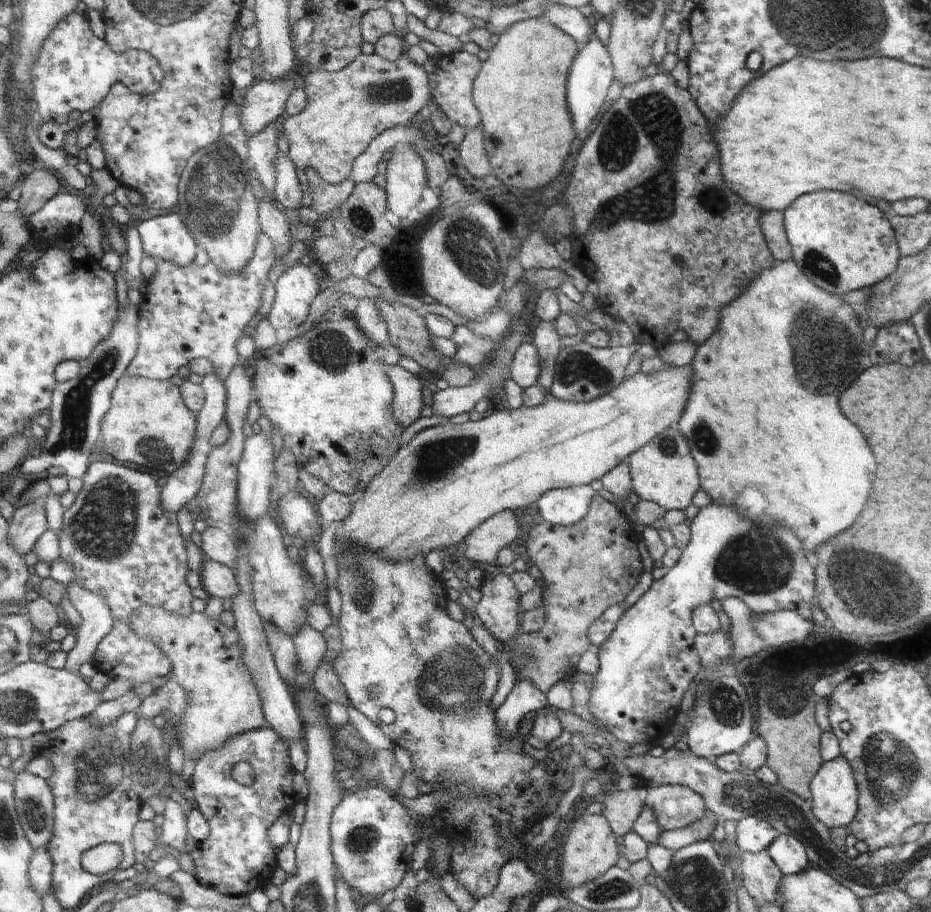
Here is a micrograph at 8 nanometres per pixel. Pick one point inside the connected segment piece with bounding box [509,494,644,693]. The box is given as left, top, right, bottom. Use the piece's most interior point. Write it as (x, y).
(588, 567)

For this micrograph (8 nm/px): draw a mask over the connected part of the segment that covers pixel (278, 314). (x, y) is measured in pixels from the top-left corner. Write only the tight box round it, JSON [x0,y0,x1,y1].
[267,262,318,330]

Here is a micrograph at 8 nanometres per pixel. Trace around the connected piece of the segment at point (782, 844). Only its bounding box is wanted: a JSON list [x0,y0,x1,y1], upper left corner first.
[767,835,808,875]

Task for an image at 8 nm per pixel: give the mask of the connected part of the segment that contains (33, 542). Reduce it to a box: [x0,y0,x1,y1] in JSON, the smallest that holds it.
[9,498,49,557]

